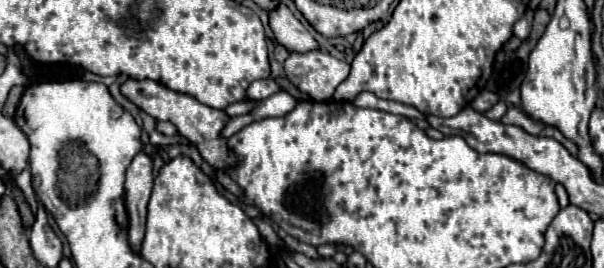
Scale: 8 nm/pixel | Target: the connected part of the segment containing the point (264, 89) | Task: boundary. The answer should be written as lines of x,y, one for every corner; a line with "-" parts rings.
262,78
262,80
254,80
248,86
246,92
246,100
266,100
268,96
272,96
274,92
278,92
280,88
276,86
276,82
272,78

